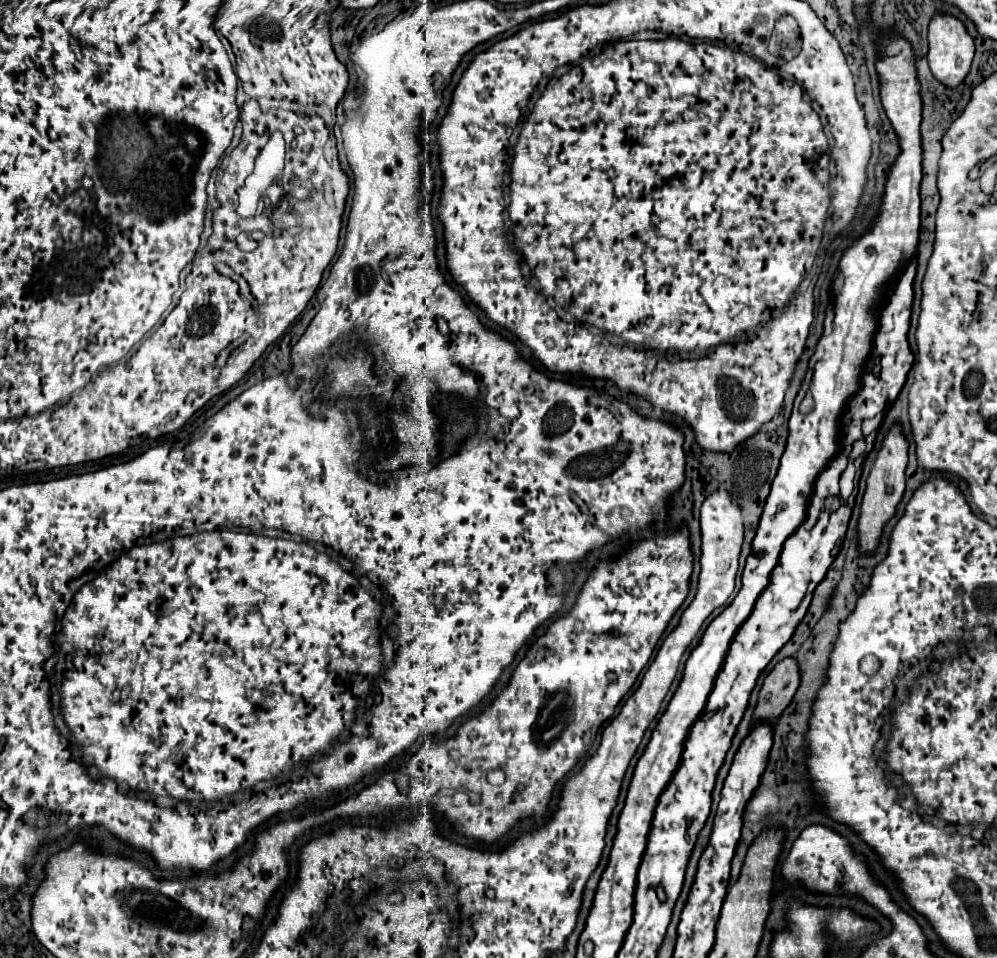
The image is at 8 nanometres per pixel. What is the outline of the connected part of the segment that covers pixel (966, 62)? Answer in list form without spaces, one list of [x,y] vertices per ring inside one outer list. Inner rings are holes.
[[[938,12],[932,16],[928,24],[928,44],[930,44],[928,62],[930,62],[930,70],[934,72],[934,76],[938,76],[942,84],[950,84],[952,88],[958,86],[966,78],[972,58],[974,58],[974,40],[966,32],[966,26],[952,14]]]

